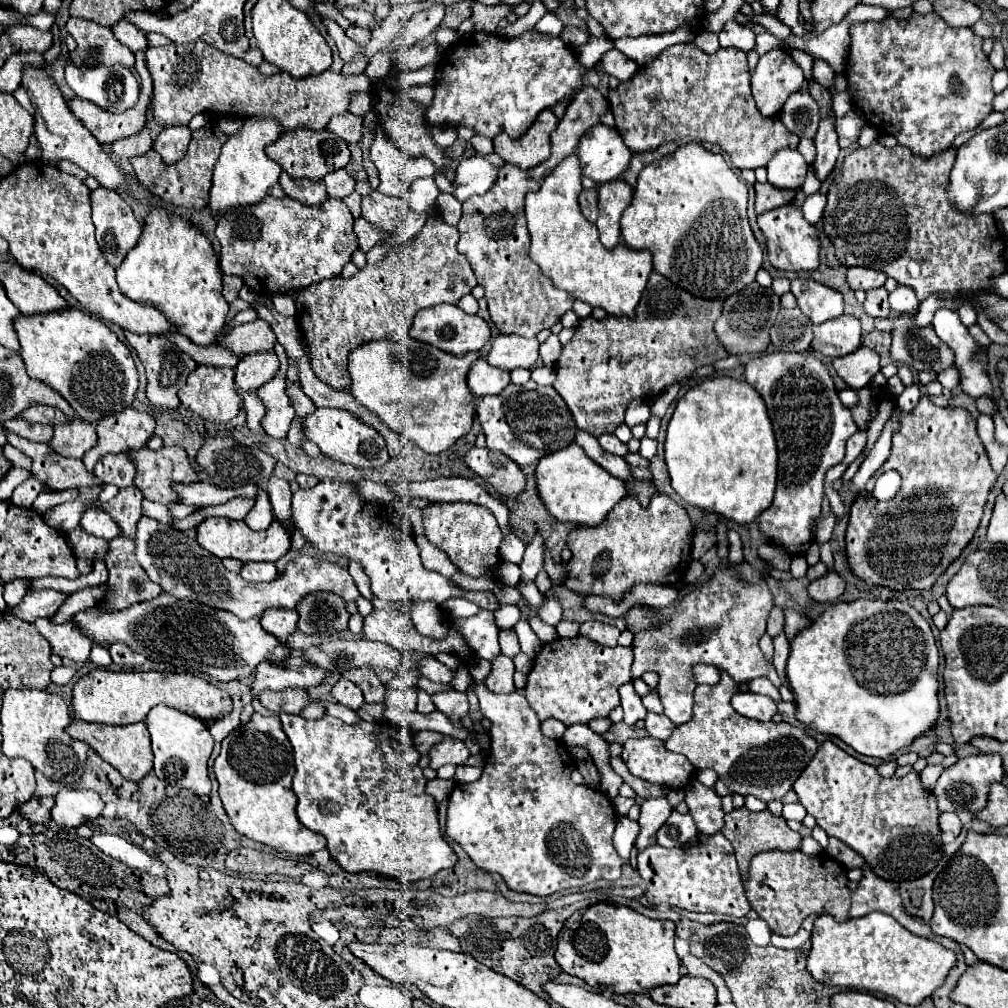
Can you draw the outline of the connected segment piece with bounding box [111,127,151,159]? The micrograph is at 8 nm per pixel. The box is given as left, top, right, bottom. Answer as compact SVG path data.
M145 127L145 131L141 131L141 135L135 135L133 139L119 139L117 143L111 145L113 153L117 157L139 157L145 155L151 149L151 137L149 137L149 127Z

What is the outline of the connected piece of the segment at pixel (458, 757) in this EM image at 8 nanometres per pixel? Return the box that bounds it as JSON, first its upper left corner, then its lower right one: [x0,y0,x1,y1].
[429,737,469,769]

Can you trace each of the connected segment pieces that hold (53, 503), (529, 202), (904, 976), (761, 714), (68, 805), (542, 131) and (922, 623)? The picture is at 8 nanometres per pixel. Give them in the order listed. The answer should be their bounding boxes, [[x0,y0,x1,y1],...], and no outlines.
[[33,489,79,513],[525,153,653,317],[807,913,957,1005],[731,693,777,721],[51,789,103,827],[493,111,557,169],[785,599,939,761]]

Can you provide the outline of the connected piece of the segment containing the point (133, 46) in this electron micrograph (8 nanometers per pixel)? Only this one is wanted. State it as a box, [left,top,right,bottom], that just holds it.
[113,21,149,53]

